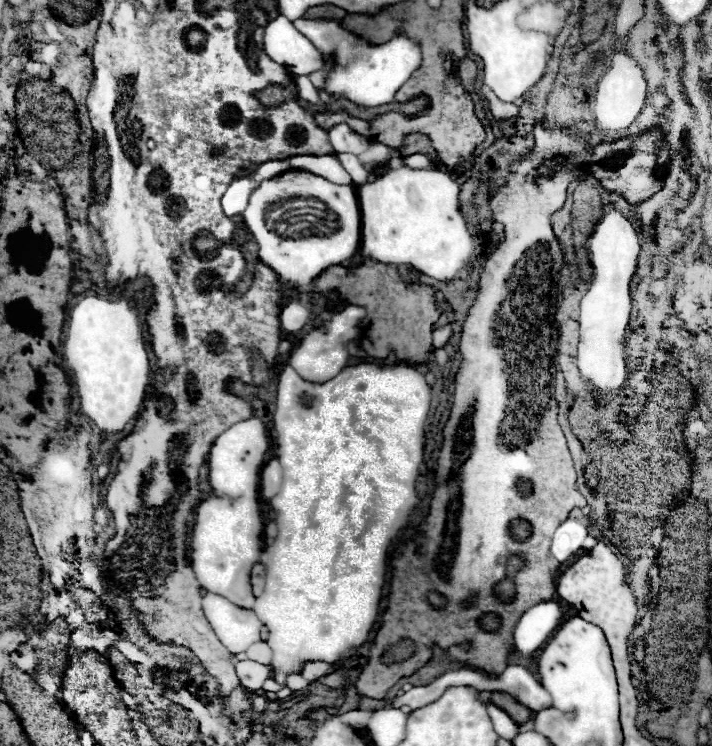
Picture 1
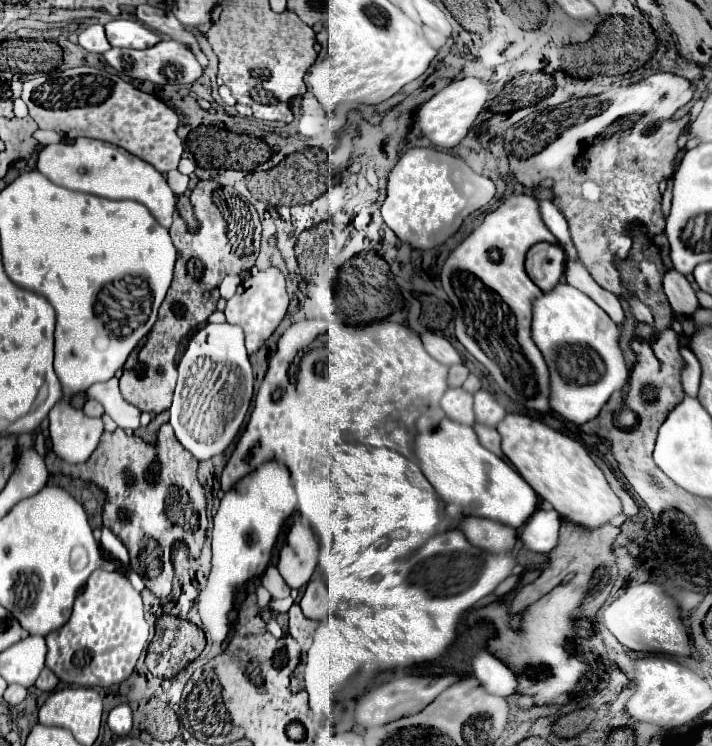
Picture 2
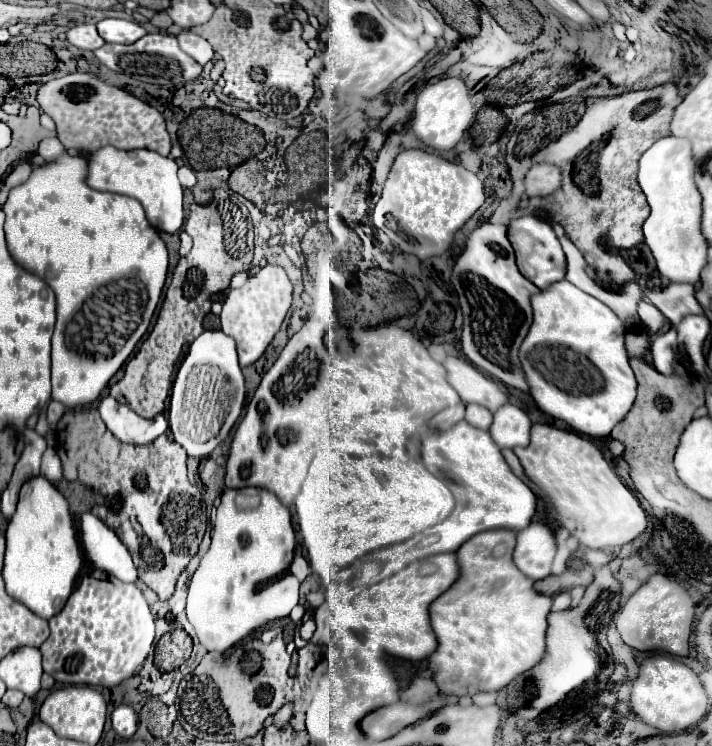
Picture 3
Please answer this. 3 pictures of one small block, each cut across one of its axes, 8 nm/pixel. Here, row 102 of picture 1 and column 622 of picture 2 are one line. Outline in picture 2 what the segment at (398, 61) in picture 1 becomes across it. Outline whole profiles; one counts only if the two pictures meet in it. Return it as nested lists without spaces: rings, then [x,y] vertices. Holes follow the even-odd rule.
[[[560,282],[552,292],[534,302],[532,338],[546,358],[550,370],[550,406],[574,424],[584,424],[598,416],[612,392],[628,384],[628,370],[618,346],[620,328],[584,292]]]

